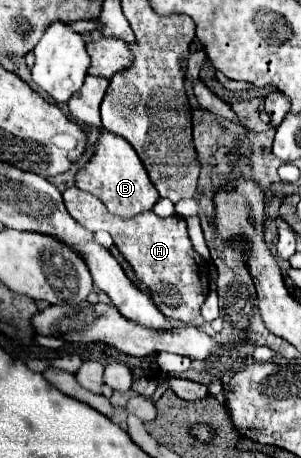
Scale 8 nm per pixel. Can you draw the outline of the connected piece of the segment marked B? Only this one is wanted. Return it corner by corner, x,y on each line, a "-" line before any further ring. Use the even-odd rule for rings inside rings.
102,129
98,145
96,145
96,155
90,159
90,163
78,171
76,175
76,187
96,195
110,213
118,217
136,217
144,211
150,211
160,195
156,193
156,187
150,183
150,177
142,165
142,161
136,157
136,151
132,145
128,145
124,139
118,135
112,135

